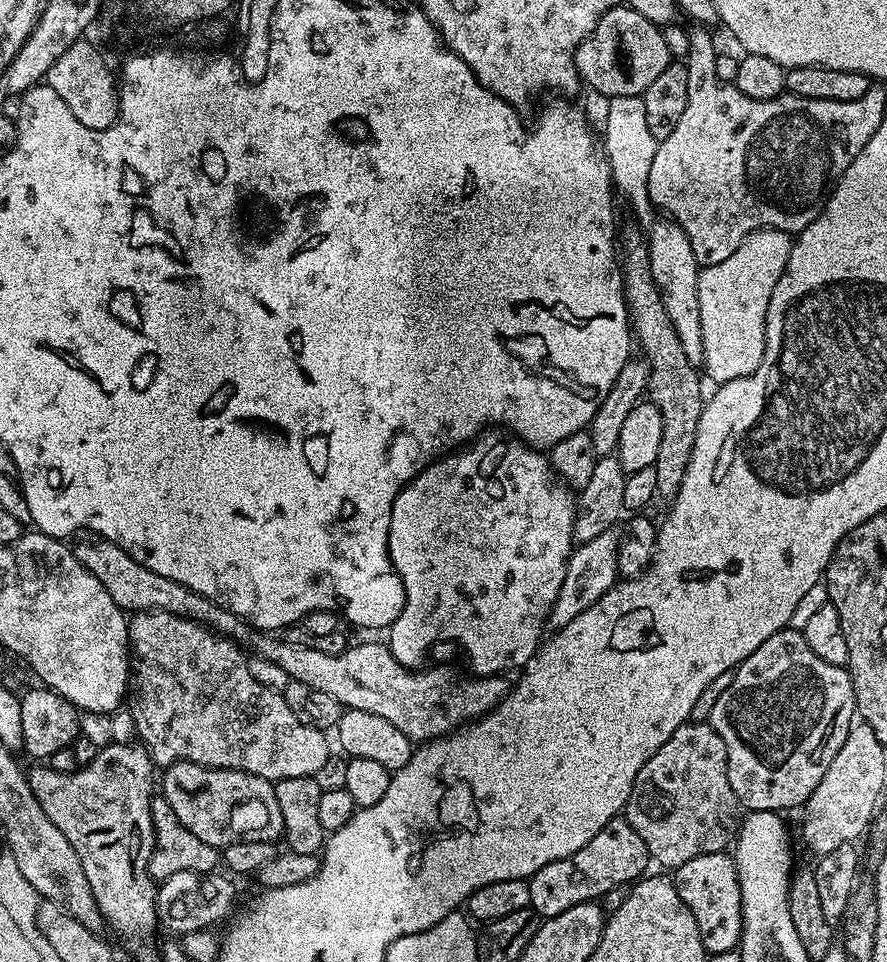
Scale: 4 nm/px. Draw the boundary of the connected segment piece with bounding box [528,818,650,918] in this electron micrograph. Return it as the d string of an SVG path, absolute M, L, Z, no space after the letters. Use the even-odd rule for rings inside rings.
M623 818L611 820L606 822L606 826L602 826L602 830L598 830L598 834L594 834L594 838L590 838L590 842L586 842L586 846L582 846L582 850L558 862L550 862L550 866L542 866L542 870L531 876L528 880L530 907L542 918L547 918L562 914L562 910L570 910L570 906L599 901L601 899L599 896L604 896L607 892L622 887L623 884L628 886L641 879L649 871L648 864L650 865L650 857L646 850L646 842L638 838L634 826L630 826Z

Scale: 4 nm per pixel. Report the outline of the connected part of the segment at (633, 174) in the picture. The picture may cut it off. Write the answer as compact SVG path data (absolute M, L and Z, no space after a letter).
M611 97L606 126L602 130L602 151L608 158L615 191L619 195L621 192L624 195L625 202L632 207L633 214L640 220L646 219L645 221L654 212L648 187L650 186L650 166L654 162L657 143L658 141L654 138L654 134L650 134L650 129L646 122L644 97Z

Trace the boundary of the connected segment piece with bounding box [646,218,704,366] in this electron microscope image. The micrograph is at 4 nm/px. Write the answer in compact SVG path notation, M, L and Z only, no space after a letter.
M660 218L651 221L652 229L646 232L648 257L650 258L650 274L660 291L662 306L666 306L666 314L670 314L670 322L682 341L682 350L686 358L697 366L703 365L702 350L702 314L698 311L698 278L701 265L696 263L694 250L690 250L690 238L686 238L677 224L671 219Z

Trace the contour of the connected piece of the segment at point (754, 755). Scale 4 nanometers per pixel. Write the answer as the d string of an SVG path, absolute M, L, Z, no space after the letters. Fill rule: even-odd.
M789 626L783 628L778 634L770 634L770 638L766 638L766 642L762 642L762 646L758 646L758 650L754 650L754 654L747 656L734 669L734 682L730 682L730 686L726 686L726 690L722 690L722 695L718 697L718 702L714 702L710 723L712 729L718 734L718 738L722 738L722 742L726 742L730 786L734 786L734 794L740 799L741 805L748 812L783 813L784 808L799 809L810 798L810 794L814 794L818 782L822 782L826 770L830 770L830 762L834 762L834 754L838 754L838 750L842 750L842 746L846 742L846 734L850 730L856 715L854 682L847 667L830 666L830 662L818 658L818 654L814 654L814 650L810 650L810 642L806 642L803 631Z

